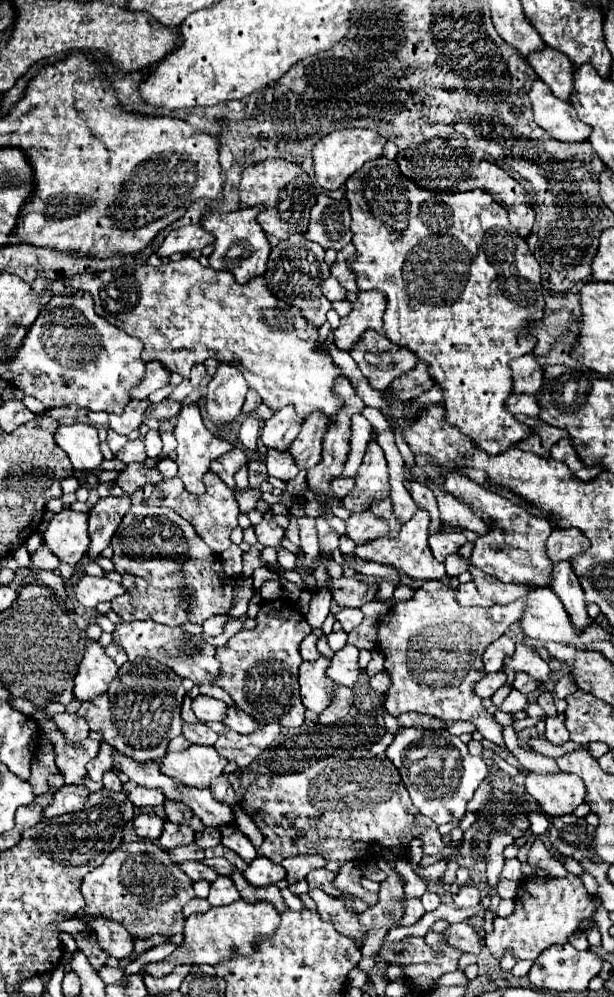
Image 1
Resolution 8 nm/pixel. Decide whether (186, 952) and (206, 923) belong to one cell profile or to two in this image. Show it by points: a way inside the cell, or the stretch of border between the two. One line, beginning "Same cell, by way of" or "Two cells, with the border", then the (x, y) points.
Same cell, by way of (202, 941)

